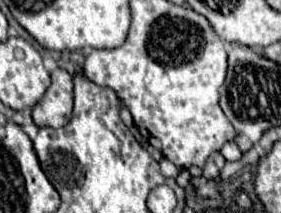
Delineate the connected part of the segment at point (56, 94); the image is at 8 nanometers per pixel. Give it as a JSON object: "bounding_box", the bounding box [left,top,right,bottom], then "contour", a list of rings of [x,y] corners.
{"bounding_box":[32,69,72,127],"contour":[[[66,69],[52,73],[52,85],[40,103],[32,111],[32,119],[38,127],[62,127],[72,117],[72,75]]]}

